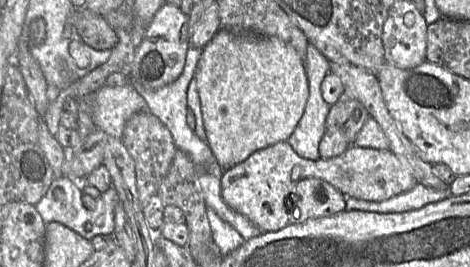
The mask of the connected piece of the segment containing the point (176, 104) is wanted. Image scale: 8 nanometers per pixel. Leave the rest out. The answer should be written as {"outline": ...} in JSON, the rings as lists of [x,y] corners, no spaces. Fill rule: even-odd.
{"outline":[[[189,46],[185,65],[180,76],[172,83],[165,85],[158,89],[145,89],[136,82],[131,82],[133,87],[145,99],[148,110],[158,117],[169,129],[177,149],[185,152],[192,160],[198,180],[202,189],[203,198],[207,208],[213,209],[217,215],[235,228],[243,237],[245,241],[256,237],[262,231],[254,225],[249,219],[240,214],[239,212],[231,209],[223,200],[221,196],[221,177],[224,169],[219,165],[216,157],[214,156],[208,143],[202,141],[187,124],[186,111],[187,111],[187,90],[190,81],[195,75],[198,60],[201,56],[202,49]]]}

